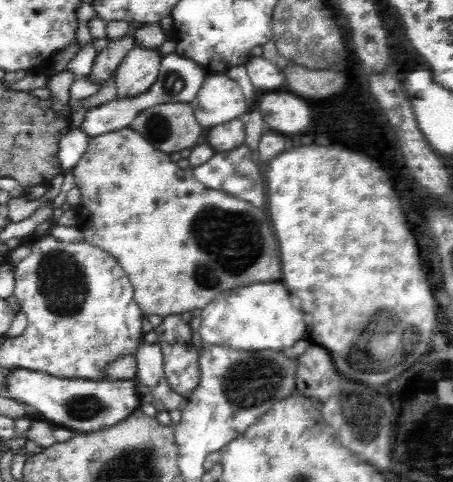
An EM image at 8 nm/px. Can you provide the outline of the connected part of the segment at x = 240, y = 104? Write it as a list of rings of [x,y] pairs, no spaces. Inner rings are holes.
[[[222,72],[208,73],[191,105],[198,124],[209,129],[248,112],[238,83]]]

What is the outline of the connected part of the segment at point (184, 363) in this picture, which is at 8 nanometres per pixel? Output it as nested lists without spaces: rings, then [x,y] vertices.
[[[168,315],[162,317],[162,322],[154,328],[158,335],[157,343],[160,345],[163,354],[163,371],[168,386],[180,394],[187,396],[198,382],[199,370],[197,366],[199,351],[194,347],[193,334],[189,323],[182,319],[182,315]]]

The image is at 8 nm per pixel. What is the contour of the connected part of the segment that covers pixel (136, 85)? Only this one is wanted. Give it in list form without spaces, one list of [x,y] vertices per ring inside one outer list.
[[[137,45],[115,70],[117,99],[133,99],[145,94],[157,80],[163,56],[158,49]]]

